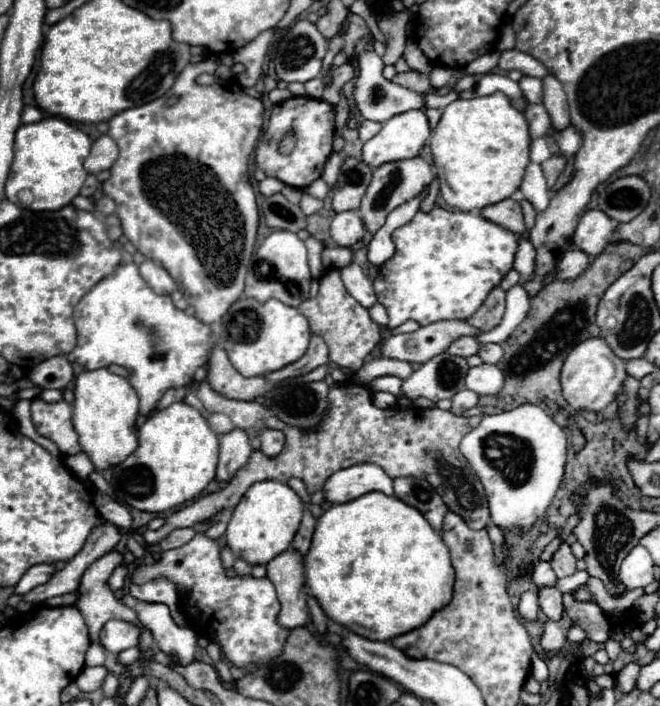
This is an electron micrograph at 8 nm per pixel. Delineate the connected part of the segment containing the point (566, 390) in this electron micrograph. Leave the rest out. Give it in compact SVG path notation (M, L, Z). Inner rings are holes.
M590 337L582 341L580 345L570 351L570 355L564 361L562 367L562 395L576 411L602 411L606 405L610 405L622 391L622 385L626 381L626 367L624 361L618 359L610 347L606 347L606 341L600 337Z

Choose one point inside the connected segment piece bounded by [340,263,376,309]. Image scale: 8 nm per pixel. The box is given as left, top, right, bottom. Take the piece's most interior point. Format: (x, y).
(357, 284)

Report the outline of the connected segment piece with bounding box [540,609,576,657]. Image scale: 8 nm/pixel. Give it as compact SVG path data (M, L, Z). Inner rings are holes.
M566 609L562 613L562 617L558 621L552 621L548 619L544 623L544 631L542 631L542 637L540 637L540 645L546 653L546 657L556 657L564 651L566 643L568 643L568 631L574 627L576 623L568 617Z

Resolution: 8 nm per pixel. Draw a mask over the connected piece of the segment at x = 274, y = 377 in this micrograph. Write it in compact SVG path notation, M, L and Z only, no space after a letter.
M312 335L310 337L310 347L308 351L302 355L302 359L278 369L278 371L272 371L266 375L268 381L276 383L276 381L284 381L284 379L290 379L290 377L300 377L300 375L306 375L310 373L312 369L320 367L320 365L326 365L330 359L328 359L328 347L324 343L324 339L320 335Z

